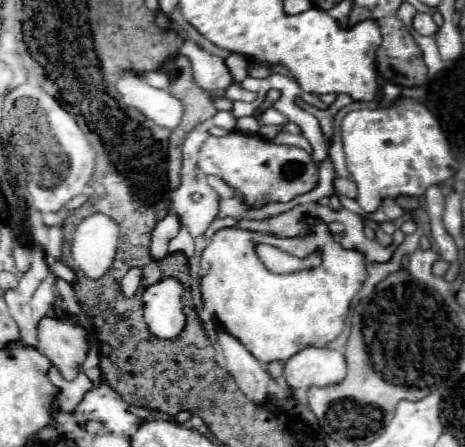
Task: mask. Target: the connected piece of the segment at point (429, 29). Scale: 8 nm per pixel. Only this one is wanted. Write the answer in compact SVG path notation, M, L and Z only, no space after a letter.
M417 14L413 20L413 28L423 36L435 36L435 32L437 32L437 24L433 22L433 18L429 14Z

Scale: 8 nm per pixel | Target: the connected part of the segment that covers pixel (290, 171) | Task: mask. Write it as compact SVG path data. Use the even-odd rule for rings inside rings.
M231 132L223 138L209 136L199 150L199 168L205 174L221 176L243 196L247 206L263 206L271 200L287 202L297 194L309 192L317 182L317 164L303 148L279 146L265 142L259 136L239 132Z

